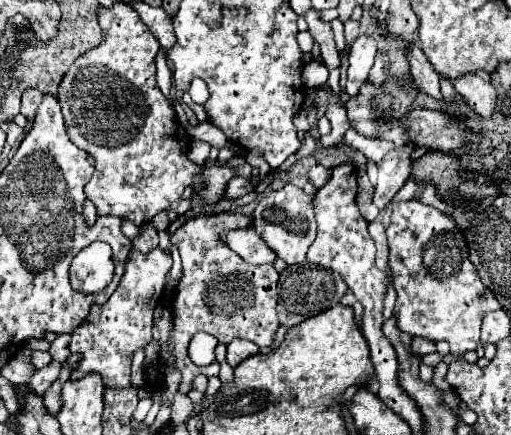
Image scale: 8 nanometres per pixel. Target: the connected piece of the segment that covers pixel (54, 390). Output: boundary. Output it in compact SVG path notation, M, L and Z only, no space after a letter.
M76 365L70 366L70 368L64 368L60 372L60 376L56 378L56 382L52 384L52 388L48 388L48 392L44 394L44 404L50 412L54 412L54 416L60 412L62 408L62 386L68 381L68 376L70 376L70 370L76 368Z

